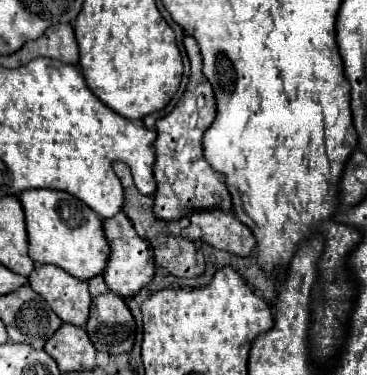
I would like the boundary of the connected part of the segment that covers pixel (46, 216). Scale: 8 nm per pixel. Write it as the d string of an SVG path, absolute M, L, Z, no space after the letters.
M49 188L27 190L19 196L25 210L29 256L37 264L53 264L77 280L91 280L103 274L109 260L109 242L103 232L101 216L67 192Z

